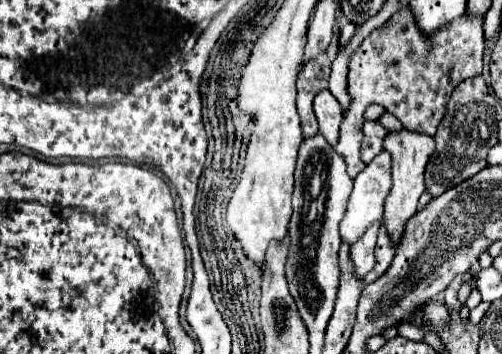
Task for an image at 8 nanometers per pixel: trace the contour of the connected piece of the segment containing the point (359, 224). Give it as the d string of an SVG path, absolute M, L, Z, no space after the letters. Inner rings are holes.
M383 150L355 178L347 212L341 222L341 236L349 238L351 244L353 238L357 238L357 234L361 234L365 226L369 226L369 222L381 220L381 206L385 194L389 192L389 182L391 182L389 166L391 166L391 156L387 150Z

